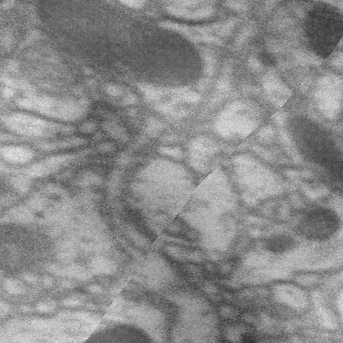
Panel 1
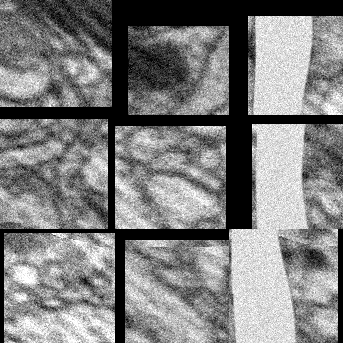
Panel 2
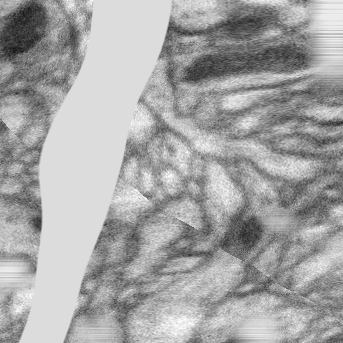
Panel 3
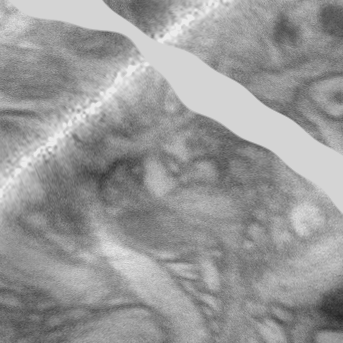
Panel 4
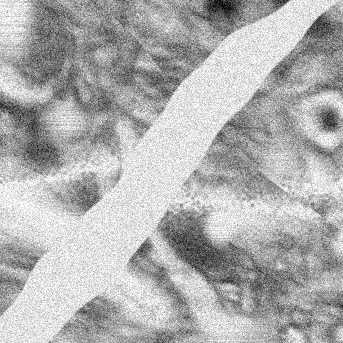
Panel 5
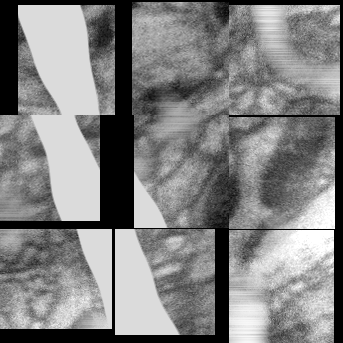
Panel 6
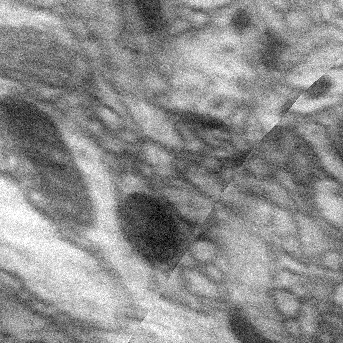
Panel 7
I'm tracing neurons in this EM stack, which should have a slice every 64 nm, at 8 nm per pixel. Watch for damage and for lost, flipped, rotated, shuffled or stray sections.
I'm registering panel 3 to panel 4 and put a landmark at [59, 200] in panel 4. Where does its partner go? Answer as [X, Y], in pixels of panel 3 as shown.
[315, 198]

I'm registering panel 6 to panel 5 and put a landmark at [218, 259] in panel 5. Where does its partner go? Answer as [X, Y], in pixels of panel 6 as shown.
[212, 216]

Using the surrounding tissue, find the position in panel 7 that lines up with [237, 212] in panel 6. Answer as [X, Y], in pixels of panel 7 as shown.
[120, 237]

